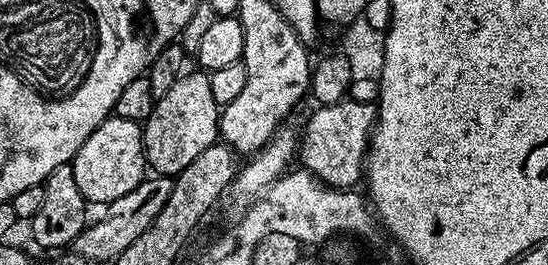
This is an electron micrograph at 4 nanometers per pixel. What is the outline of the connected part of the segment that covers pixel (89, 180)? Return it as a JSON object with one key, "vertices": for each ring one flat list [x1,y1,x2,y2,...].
{"vertices":[[114,116,106,118,95,129,93,136,89,136,85,144,81,144,70,165,73,168,73,176,77,176,77,188,81,188,88,203,106,204,121,200,121,196,133,192,133,188,143,182,149,170,147,155,143,153,142,125]]}

